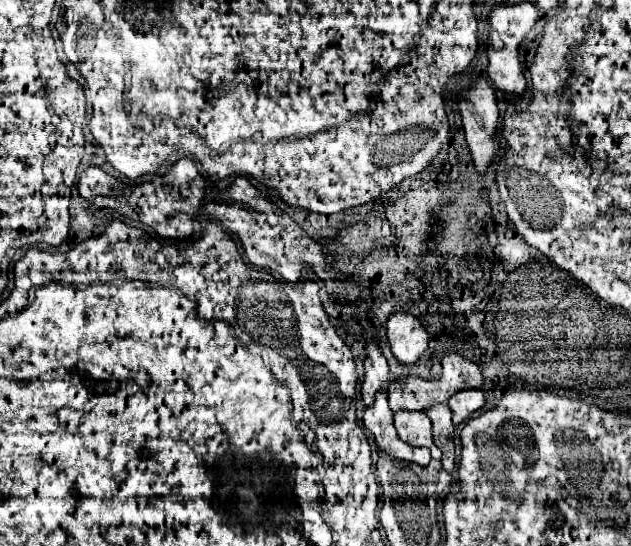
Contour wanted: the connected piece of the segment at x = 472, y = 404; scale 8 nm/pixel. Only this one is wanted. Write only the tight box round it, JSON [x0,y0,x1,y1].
[447,388,485,426]

